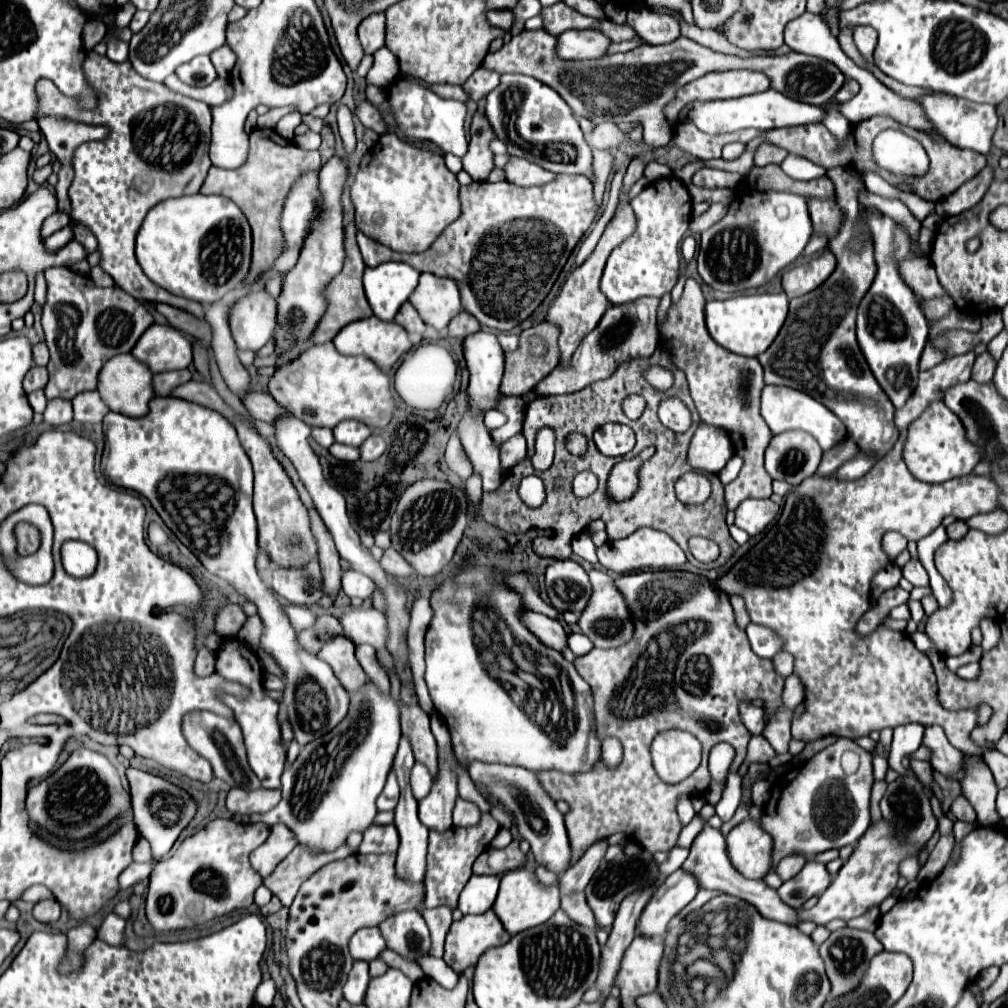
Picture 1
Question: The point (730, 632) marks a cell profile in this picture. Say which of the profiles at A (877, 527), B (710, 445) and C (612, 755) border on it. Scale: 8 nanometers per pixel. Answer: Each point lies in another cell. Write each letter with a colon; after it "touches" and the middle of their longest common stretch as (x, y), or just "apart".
A: touches (721, 590)
B: apart
C: touches (622, 752)

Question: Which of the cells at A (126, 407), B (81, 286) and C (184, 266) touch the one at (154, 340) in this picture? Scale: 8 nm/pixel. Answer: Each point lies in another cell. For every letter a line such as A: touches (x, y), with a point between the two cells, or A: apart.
A: touches (142, 362)
B: touches (139, 337)
C: apart

